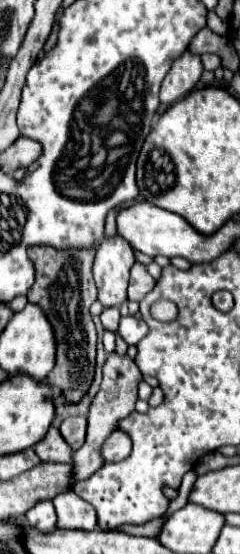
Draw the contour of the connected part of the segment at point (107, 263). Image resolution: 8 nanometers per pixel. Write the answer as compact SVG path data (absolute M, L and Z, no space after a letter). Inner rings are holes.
M104 237L96 249L94 257L94 281L98 287L98 301L104 307L120 307L126 301L126 287L128 287L128 273L136 263L134 249L120 237Z

